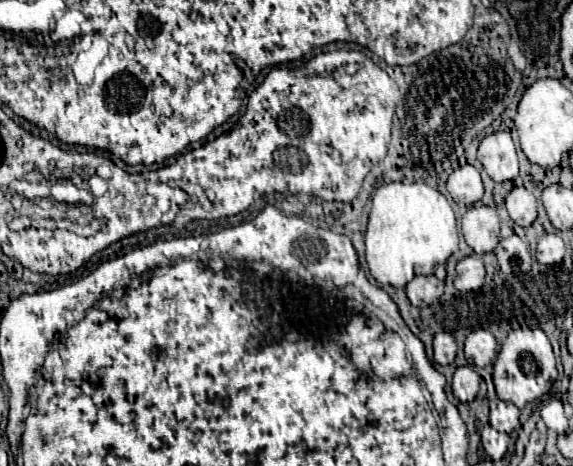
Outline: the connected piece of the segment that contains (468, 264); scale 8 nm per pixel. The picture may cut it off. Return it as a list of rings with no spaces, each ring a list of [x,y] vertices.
[[[470,254],[456,264],[456,276],[454,276],[454,286],[462,292],[468,290],[478,290],[484,284],[484,264],[482,256]]]

